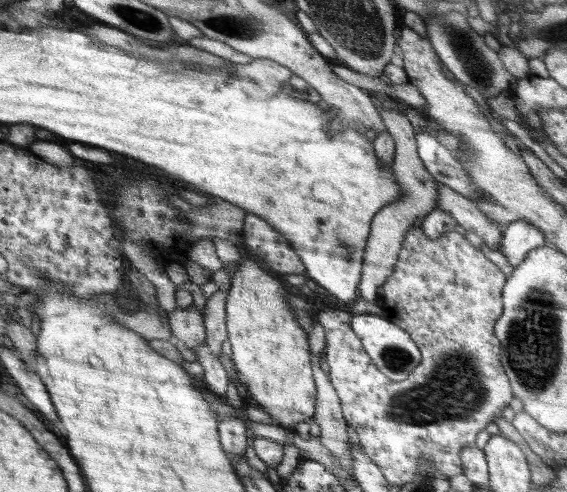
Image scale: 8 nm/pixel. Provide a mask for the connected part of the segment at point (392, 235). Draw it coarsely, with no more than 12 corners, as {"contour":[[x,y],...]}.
{"contour":[[376,110],[394,138],[402,198],[373,219],[360,297],[376,299],[407,231],[436,209],[437,182],[410,120]]}

